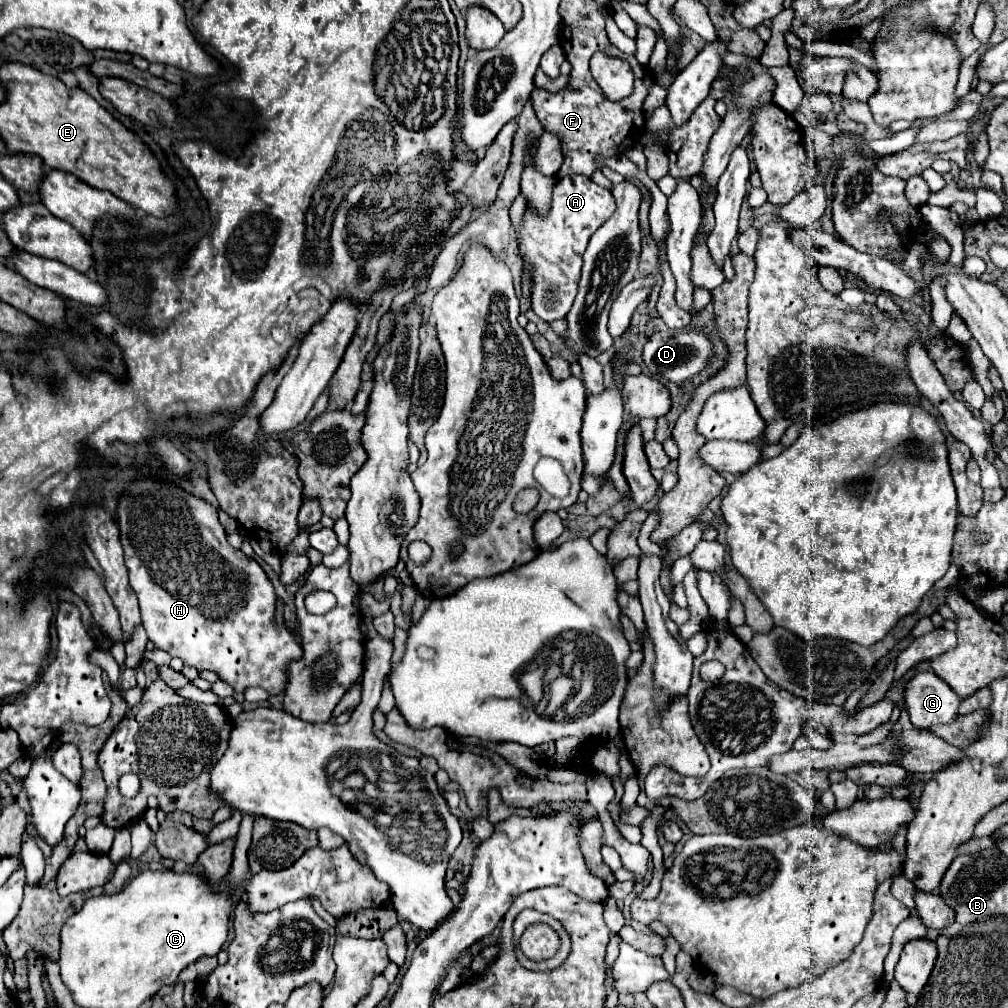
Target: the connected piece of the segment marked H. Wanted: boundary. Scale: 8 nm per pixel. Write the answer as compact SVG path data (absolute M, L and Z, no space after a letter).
M148 478L130 484L128 492L120 498L118 524L130 586L140 600L142 626L156 648L182 658L186 666L196 670L216 672L220 680L232 684L236 692L248 686L260 686L270 695L284 692L286 666L300 659L303 650L288 628L274 626L274 586L256 560L250 560L242 550L228 544L218 520L218 510L172 484Z

